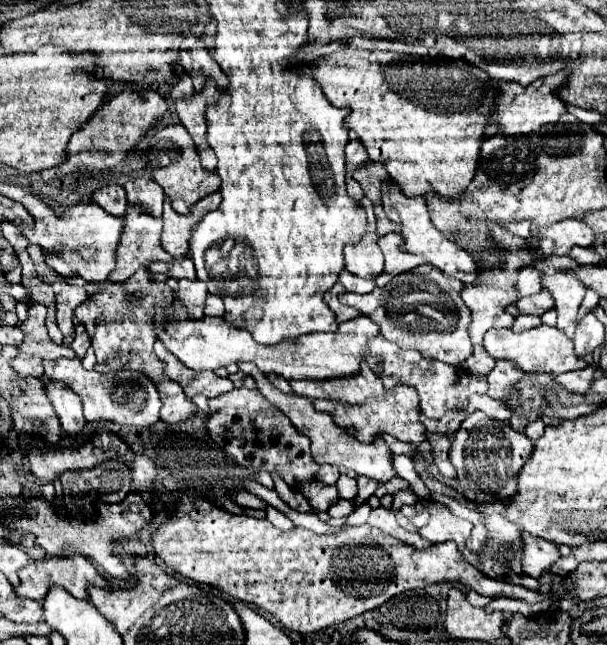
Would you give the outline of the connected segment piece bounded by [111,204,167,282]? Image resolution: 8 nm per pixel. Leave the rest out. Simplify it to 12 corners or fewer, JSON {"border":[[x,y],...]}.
{"border":[[129,204],[117,270],[129,280],[151,260],[165,260],[163,220]]}

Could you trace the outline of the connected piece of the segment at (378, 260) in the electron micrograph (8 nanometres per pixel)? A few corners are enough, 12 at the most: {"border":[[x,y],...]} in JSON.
{"border":[[377,240],[345,248],[347,270],[359,278],[383,274]]}

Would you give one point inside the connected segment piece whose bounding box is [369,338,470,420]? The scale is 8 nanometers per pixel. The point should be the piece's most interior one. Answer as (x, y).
(441, 387)

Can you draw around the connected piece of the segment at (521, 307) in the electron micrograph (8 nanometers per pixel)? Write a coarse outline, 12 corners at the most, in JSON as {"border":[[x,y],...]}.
{"border":[[547,290],[515,302],[515,316],[541,316],[551,310]]}

